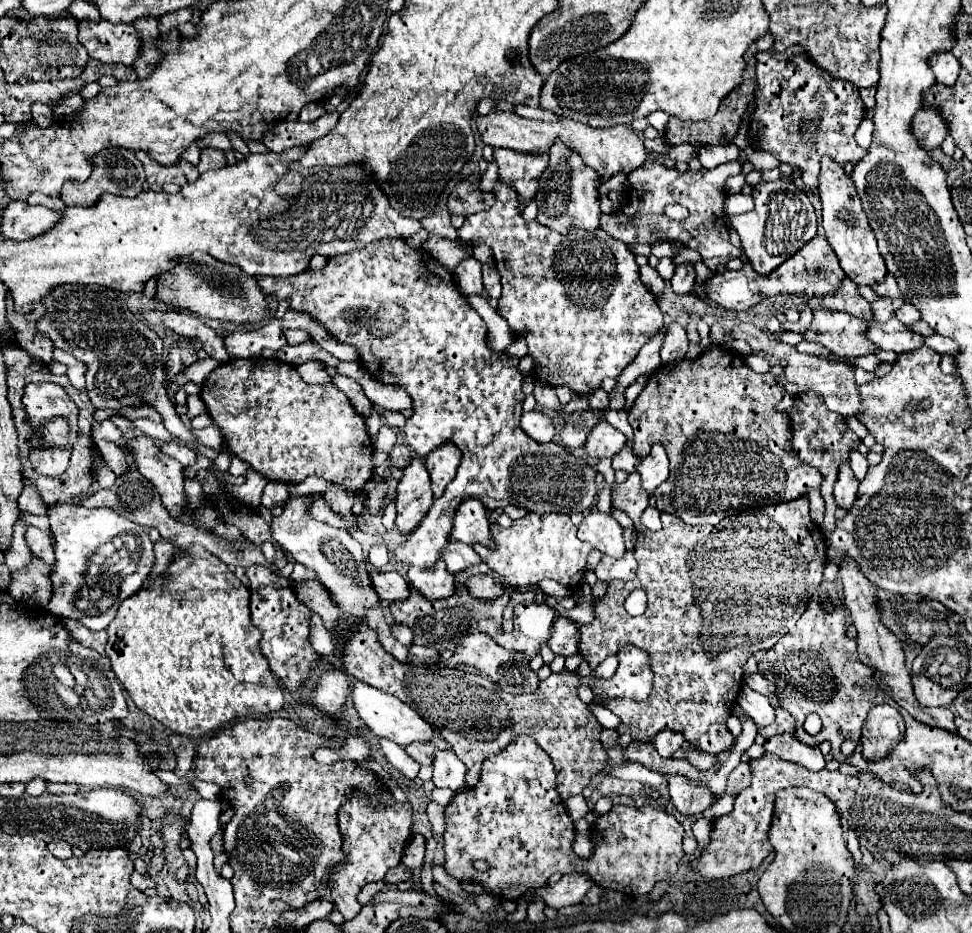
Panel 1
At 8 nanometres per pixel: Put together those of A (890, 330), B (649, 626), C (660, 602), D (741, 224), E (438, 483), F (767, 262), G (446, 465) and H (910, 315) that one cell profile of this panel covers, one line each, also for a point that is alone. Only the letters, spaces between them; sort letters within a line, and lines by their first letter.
A
B C
D F
E G
H

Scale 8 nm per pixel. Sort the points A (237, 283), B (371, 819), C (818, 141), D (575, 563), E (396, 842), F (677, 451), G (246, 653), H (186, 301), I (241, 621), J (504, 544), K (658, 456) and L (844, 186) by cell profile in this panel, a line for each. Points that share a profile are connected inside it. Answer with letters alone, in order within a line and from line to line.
A H
B E
C
D J
F
G I
K
L

